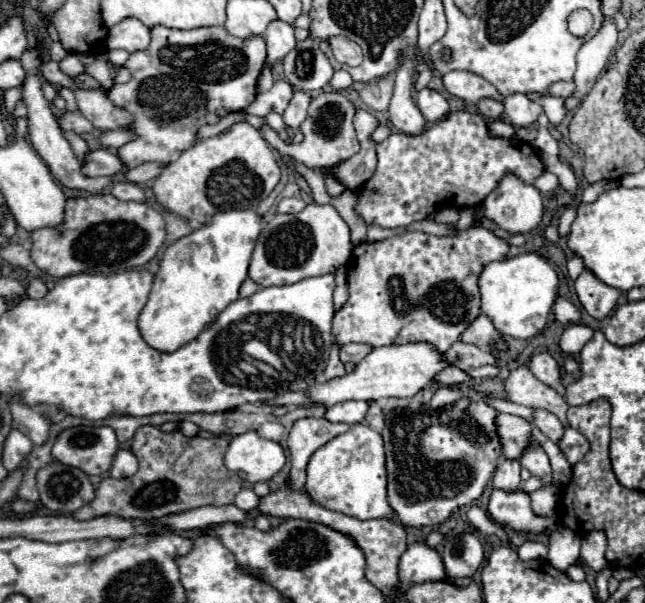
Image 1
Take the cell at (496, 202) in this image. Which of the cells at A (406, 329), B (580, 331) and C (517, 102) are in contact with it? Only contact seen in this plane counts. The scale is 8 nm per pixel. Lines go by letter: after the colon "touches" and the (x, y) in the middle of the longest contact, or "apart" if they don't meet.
A: touches (468, 228)
B: apart
C: apart

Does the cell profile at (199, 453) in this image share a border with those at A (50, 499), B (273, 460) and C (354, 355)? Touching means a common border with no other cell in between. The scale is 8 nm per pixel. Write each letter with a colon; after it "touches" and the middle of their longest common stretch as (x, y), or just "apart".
A: touches (86, 502)
B: touches (229, 469)
C: apart

